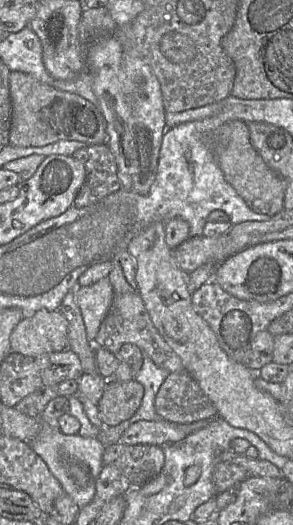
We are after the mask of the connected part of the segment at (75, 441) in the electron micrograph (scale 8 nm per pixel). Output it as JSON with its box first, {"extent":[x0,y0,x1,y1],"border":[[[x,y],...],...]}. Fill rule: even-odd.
{"extent":[29,421,105,508],"border":[[[41,421],[40,431],[37,436],[29,442],[29,445],[46,463],[53,476],[59,481],[64,492],[73,499],[79,508],[84,507],[93,499],[95,495],[94,480],[104,467],[102,456],[105,445],[102,442],[97,438],[83,437],[80,434],[66,435],[60,430],[54,429],[47,423]],[[67,456],[74,457],[88,466],[90,480],[86,485],[80,486],[76,484],[68,474],[64,463],[64,458]]]}

